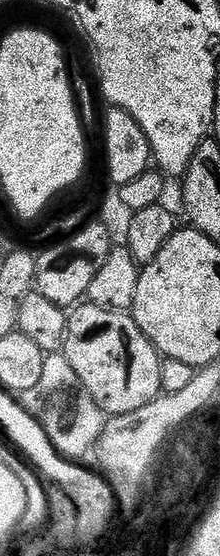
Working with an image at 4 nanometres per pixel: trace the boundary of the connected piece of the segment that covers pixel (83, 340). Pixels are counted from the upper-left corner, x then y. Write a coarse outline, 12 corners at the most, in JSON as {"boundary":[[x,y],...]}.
{"boundary":[[88,302],[63,353],[108,417],[162,393],[163,358],[130,313]]}

